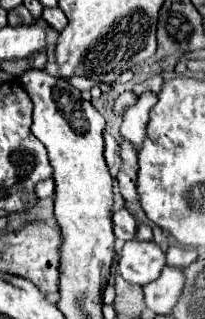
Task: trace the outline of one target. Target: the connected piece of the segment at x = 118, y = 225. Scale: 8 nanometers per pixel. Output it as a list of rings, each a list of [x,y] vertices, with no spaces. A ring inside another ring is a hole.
[[[118,208],[112,212],[114,236],[120,240],[132,240],[136,236],[136,220],[126,208]]]

